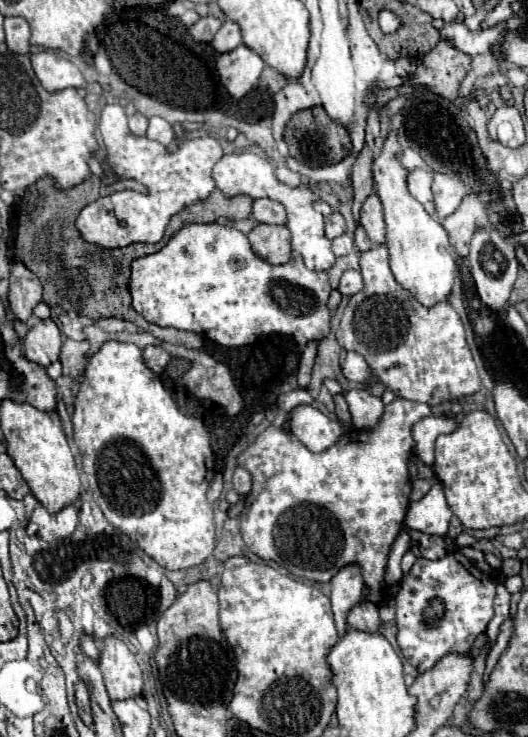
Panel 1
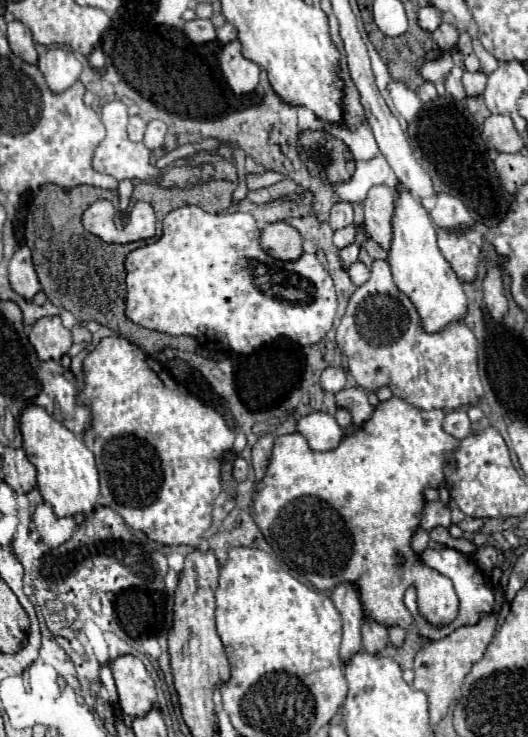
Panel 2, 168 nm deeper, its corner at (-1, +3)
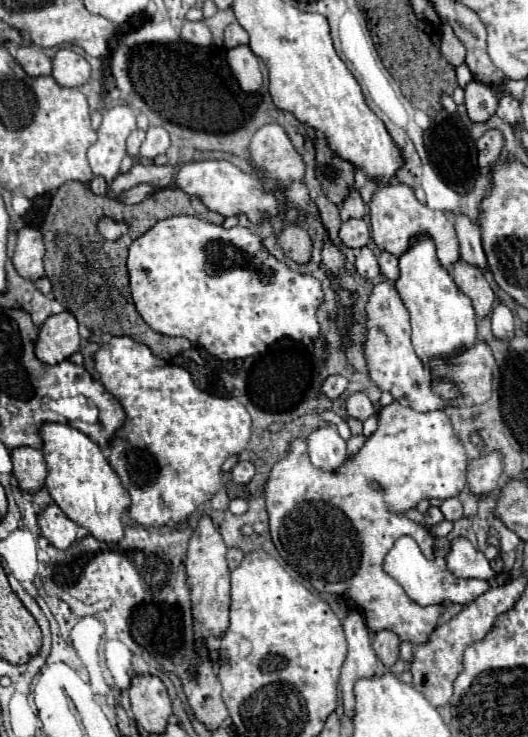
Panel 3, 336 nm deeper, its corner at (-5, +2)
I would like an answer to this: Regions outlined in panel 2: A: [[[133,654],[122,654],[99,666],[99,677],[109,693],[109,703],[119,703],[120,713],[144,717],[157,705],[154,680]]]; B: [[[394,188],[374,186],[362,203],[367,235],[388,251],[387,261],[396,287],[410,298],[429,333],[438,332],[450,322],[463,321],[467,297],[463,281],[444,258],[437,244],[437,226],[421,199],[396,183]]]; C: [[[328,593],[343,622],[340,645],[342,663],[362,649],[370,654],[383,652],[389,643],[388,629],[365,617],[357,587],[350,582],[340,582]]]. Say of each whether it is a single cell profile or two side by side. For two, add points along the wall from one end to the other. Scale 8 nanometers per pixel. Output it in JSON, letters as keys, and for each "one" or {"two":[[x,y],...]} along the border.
{"A":{"two":[[109,663],[114,683],[119,702]]},"B":{"two":[[396,189],[393,213],[390,220],[391,239],[388,251]]},"C":{"two":[[365,617],[360,624],[360,637],[363,648]]}}

